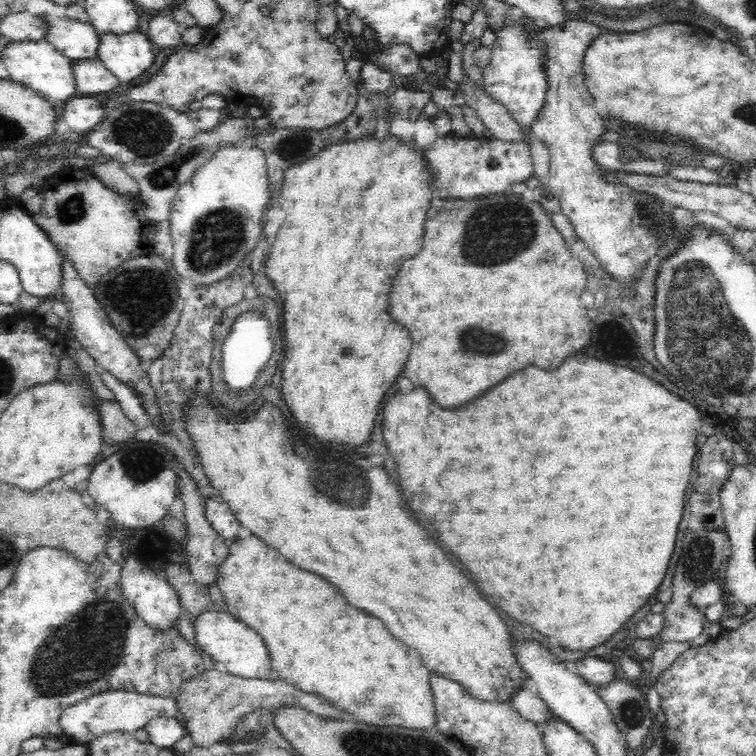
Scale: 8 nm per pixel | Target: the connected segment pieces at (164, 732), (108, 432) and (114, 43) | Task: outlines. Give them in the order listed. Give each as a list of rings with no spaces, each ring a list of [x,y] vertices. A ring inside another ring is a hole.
[[[154,717],[145,726],[149,741],[157,748],[171,749],[178,740],[188,734],[186,725],[170,718]]]
[[[105,400],[100,404],[102,415],[103,440],[108,444],[121,443],[134,438],[140,425],[128,418],[120,403],[116,400]]]
[[[139,30],[127,35],[100,34],[98,60],[122,84],[132,84],[154,66],[152,41]]]

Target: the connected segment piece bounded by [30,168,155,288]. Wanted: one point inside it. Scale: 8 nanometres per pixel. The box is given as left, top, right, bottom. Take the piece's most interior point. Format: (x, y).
(97, 229)

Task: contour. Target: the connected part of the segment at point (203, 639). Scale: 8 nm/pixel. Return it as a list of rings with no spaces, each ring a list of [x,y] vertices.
[[[208,607],[192,619],[194,645],[199,651],[206,652],[214,662],[224,664],[226,671],[242,678],[266,678],[270,680],[270,657],[264,647],[264,640],[256,635],[243,622],[235,620],[229,613],[215,611]]]

